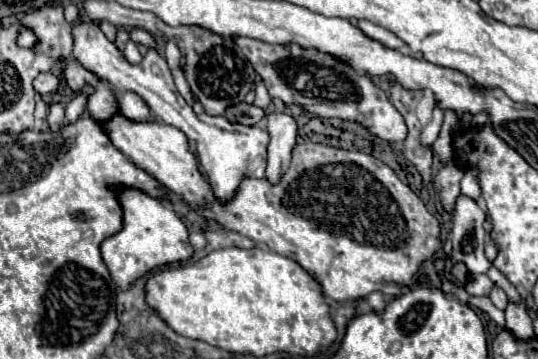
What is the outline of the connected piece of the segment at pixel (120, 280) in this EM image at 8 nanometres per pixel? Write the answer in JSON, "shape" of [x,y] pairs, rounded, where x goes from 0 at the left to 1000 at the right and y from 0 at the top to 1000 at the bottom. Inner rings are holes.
{"shape":[[[229,524],[221,535],[221,563],[229,579],[229,635],[188,680],[188,708],[210,786],[225,808],[240,808],[251,780],[277,763],[292,741],[340,730],[359,713],[359,685],[351,680],[344,624],[299,557],[251,524]]]}

